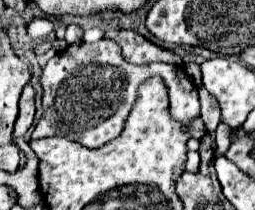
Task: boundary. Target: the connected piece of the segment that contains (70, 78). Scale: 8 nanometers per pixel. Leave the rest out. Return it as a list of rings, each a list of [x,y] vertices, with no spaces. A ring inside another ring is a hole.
[[[113,40],[99,42],[73,42],[65,50],[57,52],[41,74],[43,86],[43,116],[33,130],[33,140],[47,136],[67,136],[87,148],[99,148],[117,138],[127,122],[127,116],[137,100],[137,90],[143,80],[153,76],[163,78],[169,94],[171,118],[185,128],[201,118],[197,88],[181,66],[173,64],[131,64],[123,60],[119,44]]]

